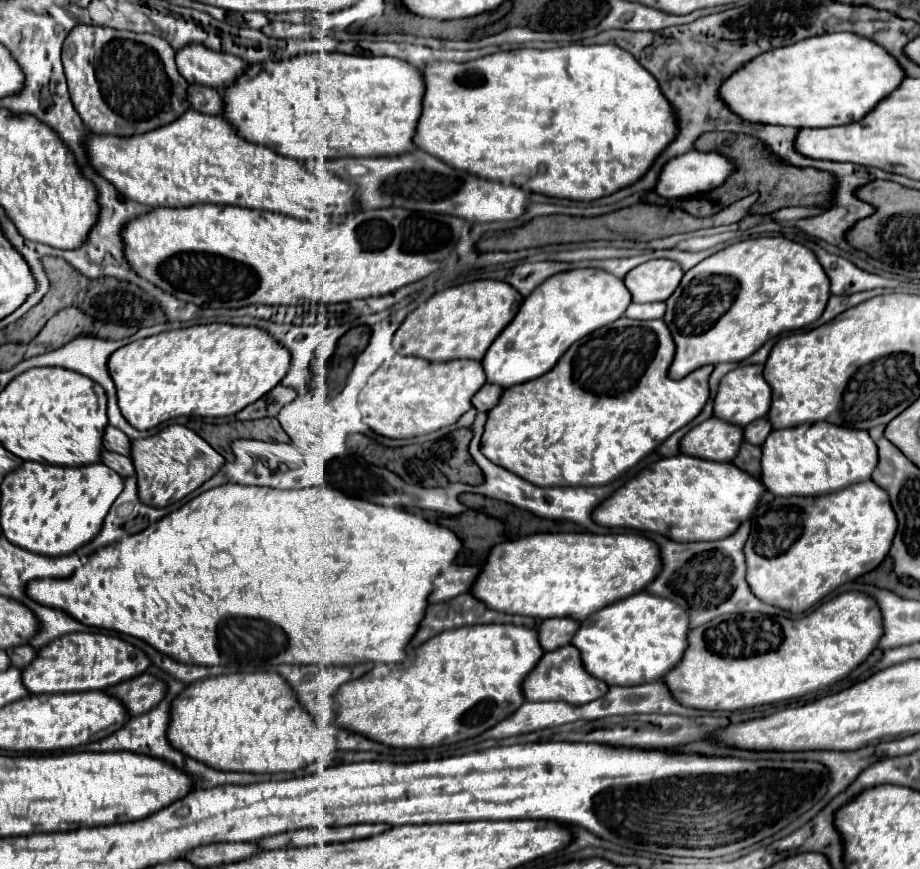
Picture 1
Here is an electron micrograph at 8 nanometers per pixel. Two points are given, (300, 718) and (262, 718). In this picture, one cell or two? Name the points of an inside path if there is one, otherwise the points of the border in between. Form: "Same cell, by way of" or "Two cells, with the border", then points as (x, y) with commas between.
Same cell, by way of (288, 728), (279, 727), (281, 719), (267, 708)

